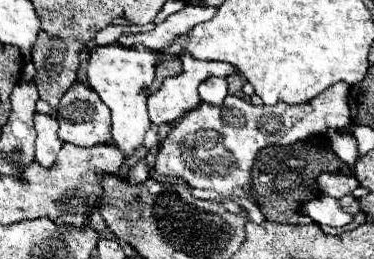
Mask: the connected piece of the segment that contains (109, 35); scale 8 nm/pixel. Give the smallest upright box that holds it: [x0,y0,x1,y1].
[95,22,155,44]

